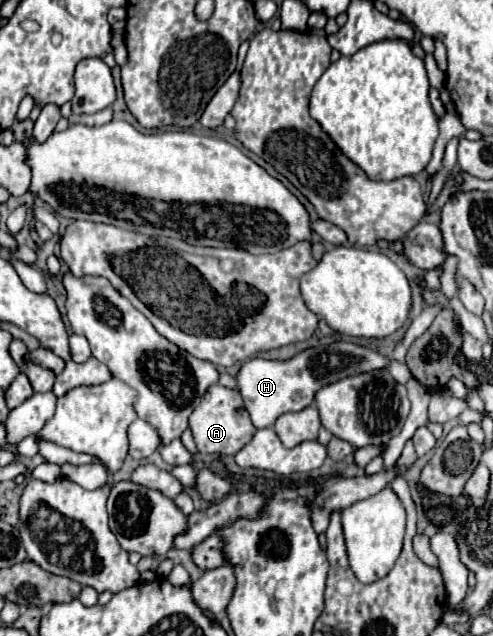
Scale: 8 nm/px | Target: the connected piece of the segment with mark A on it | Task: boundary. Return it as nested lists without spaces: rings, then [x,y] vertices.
[[[214,384],[206,390],[200,406],[192,412],[190,430],[194,434],[198,452],[202,452],[202,454],[236,454],[242,446],[246,446],[250,442],[256,428],[250,420],[248,410],[244,408],[240,392]]]

